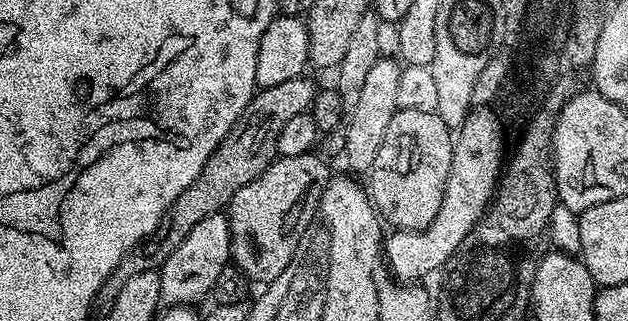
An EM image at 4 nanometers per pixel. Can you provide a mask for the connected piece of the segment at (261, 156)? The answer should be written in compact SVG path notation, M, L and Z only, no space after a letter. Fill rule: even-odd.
M301 75L288 82L280 82L280 86L268 86L255 91L248 106L242 111L241 122L234 125L224 142L220 142L212 158L208 158L204 170L200 170L196 182L192 182L192 186L188 186L188 190L184 190L184 194L180 194L180 198L172 202L160 226L150 237L142 241L136 254L125 256L116 271L108 277L106 284L98 291L99 305L111 305L117 297L117 292L132 275L139 274L140 271L161 269L172 250L176 250L176 246L180 246L180 242L184 242L184 238L192 234L192 226L196 226L196 222L204 222L204 218L229 209L230 200L236 194L236 190L240 190L240 186L248 186L248 182L264 174L266 167L276 158L278 139L280 130L284 130L284 122L307 111L314 102L316 85L306 79L305 75Z

